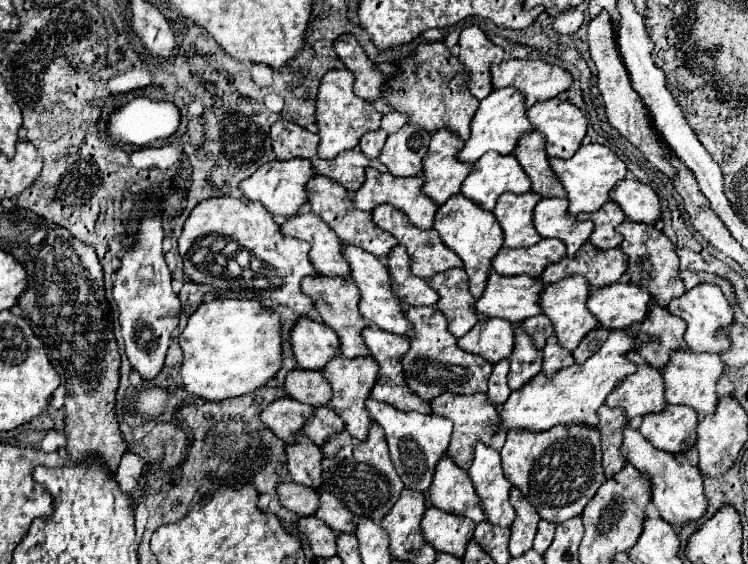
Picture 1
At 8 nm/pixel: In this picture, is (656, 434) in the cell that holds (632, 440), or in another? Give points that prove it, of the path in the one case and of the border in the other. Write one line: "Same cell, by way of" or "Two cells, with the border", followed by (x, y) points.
Two cells, with the border (638, 430), (651, 444), (653, 444), (655, 448), (658, 448), (659, 450), (664, 450), (665, 452), (669, 452), (669, 454), (685, 455)

